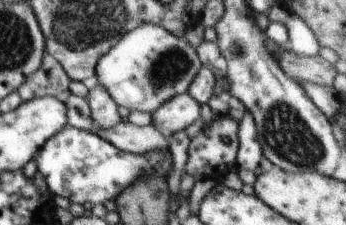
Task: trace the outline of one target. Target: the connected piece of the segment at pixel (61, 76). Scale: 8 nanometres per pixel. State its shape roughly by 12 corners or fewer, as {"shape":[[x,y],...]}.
{"shape":[[48,52],[17,89],[24,102],[65,98],[68,73]]}

